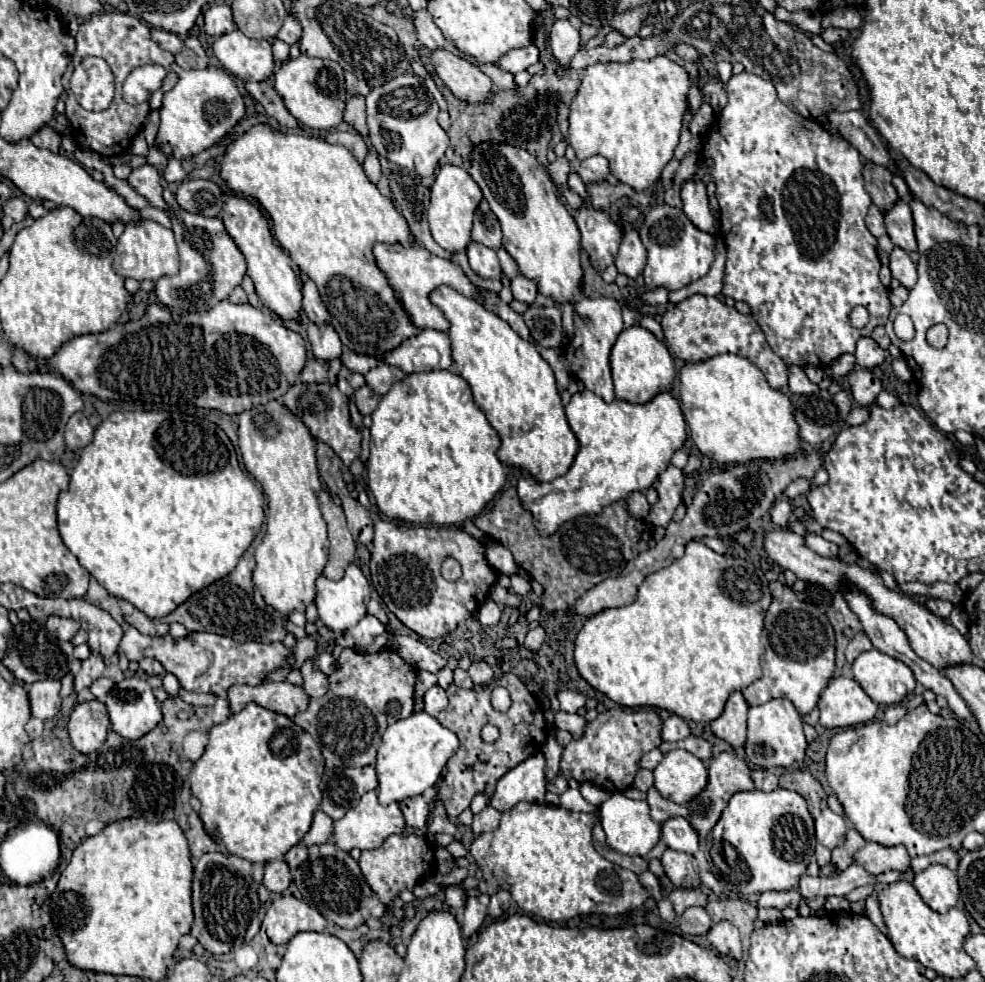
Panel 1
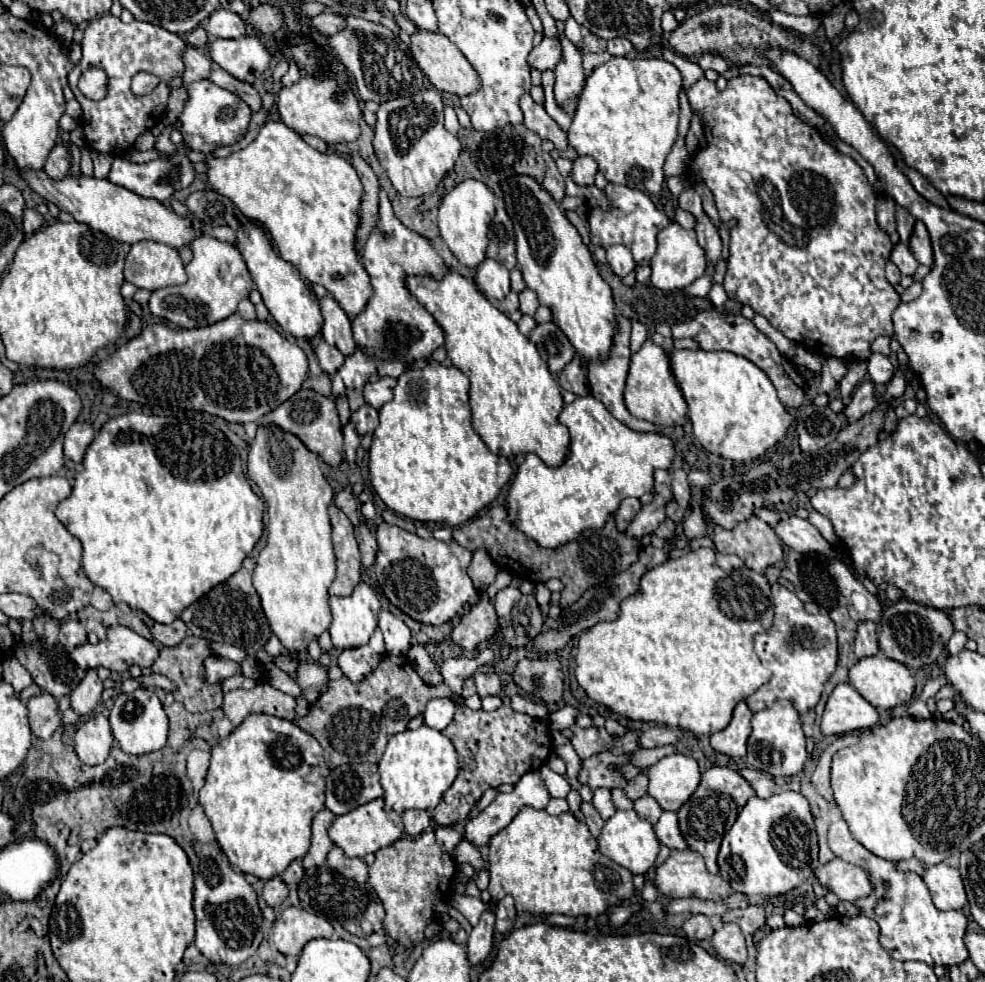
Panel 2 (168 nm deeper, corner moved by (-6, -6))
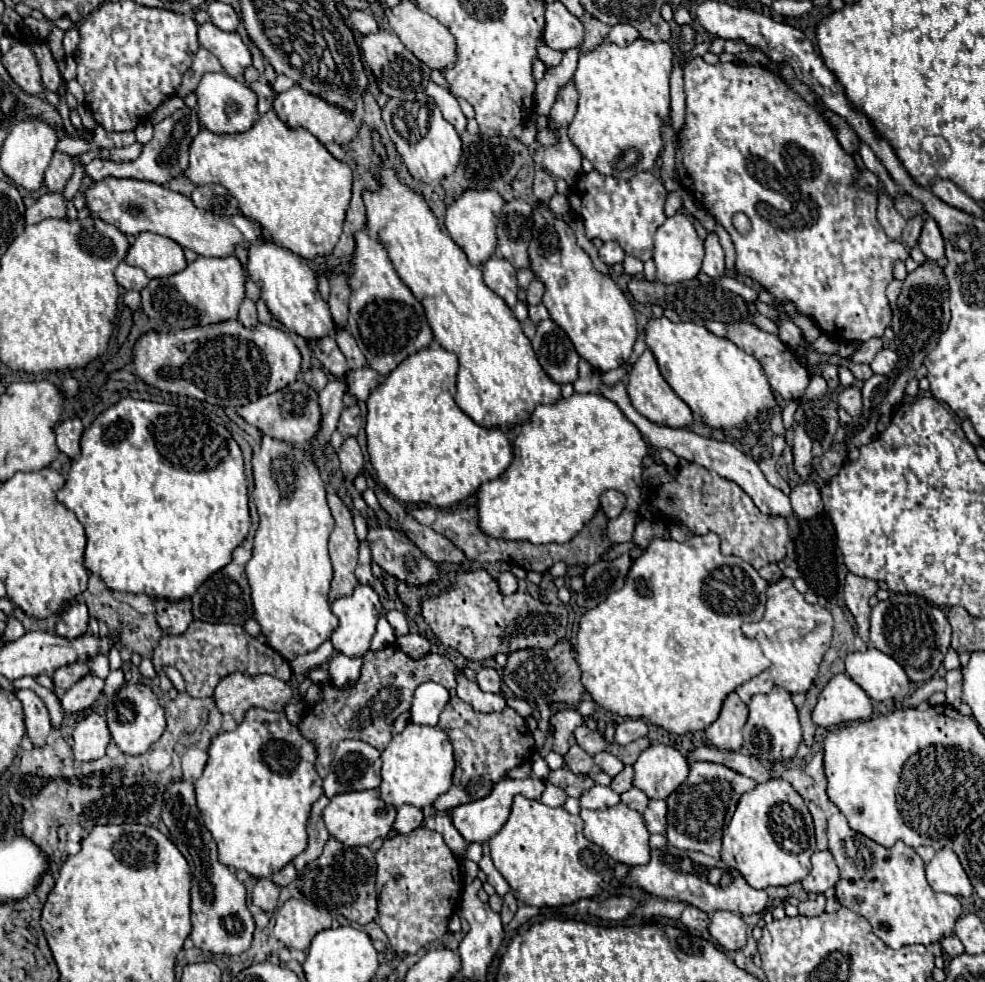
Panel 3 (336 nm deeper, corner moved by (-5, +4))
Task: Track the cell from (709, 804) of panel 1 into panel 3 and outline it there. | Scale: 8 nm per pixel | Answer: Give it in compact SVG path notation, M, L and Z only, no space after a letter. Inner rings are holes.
M691 763L689 777L667 797L667 843L677 849L701 851L711 857L719 857L721 835L729 805L737 805L745 791L755 789L755 781L735 773L733 769L717 763Z

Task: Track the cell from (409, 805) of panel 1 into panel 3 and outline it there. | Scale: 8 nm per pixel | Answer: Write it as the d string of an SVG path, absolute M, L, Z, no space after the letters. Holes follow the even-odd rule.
M403 805L397 809L397 819L393 823L393 829L401 835L407 835L423 825L423 813L415 809L413 805Z

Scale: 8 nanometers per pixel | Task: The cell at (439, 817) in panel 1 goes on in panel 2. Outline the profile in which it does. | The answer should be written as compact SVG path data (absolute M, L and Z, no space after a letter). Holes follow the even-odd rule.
M460 839L460 843L456 845L456 849L450 853L452 855L452 859L460 865L460 863L470 863L474 869L484 869L488 863L482 859L482 855L480 855L480 851L470 843L470 841L466 841L466 839Z

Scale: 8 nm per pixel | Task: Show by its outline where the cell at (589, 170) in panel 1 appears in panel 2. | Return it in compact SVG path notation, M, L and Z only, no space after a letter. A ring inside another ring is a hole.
M578 157L574 161L572 177L574 177L576 185L580 185L580 187L594 185L594 175L596 173L598 173L598 163L592 157Z

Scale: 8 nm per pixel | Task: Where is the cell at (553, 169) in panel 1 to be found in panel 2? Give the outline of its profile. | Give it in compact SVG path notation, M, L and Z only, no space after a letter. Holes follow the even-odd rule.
M550 163L548 165L548 171L546 171L546 177L544 177L544 181L542 181L542 187L552 195L552 199L556 201L556 203L560 203L564 197L566 197L566 187L564 187L564 179L562 179L562 175L558 173L558 169L556 169L556 165L554 163Z

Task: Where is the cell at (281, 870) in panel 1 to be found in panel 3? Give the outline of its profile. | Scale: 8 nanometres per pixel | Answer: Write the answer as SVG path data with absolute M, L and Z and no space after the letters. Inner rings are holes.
M267 877L267 879L259 879L253 895L251 895L253 905L261 907L267 915L273 915L273 911L277 909L277 901L279 901L279 887Z

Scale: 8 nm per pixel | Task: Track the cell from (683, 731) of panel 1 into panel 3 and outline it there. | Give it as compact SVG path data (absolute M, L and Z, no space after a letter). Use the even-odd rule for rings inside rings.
M625 719L615 727L615 743L627 745L647 735L647 725L641 719Z

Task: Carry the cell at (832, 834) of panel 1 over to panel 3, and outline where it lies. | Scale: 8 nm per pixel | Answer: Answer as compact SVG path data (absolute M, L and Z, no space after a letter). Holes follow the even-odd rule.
M843 813L829 817L829 851L839 865L841 879L835 885L837 901L865 917L873 933L891 949L905 945L929 945L941 941L943 935L953 933L955 921L961 915L961 903L955 895L935 893L925 879L925 863L913 847L897 841L891 849L869 837L853 831Z

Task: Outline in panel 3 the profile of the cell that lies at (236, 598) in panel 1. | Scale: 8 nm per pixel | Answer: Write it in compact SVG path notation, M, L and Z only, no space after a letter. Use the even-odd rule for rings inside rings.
M237 547L233 551L233 559L229 565L213 573L191 597L193 601L193 617L207 623L233 623L243 625L249 617L253 617L253 603L251 603L251 589L245 575L245 563L249 561L251 551L245 547Z

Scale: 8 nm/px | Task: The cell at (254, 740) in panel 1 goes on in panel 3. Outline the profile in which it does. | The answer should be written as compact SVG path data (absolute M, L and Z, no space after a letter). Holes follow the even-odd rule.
M259 707L247 711L243 723L235 731L219 733L209 747L209 761L195 781L197 807L205 827L213 835L219 861L235 871L247 871L261 879L271 877L287 863L291 863L307 847L307 819L311 805L323 795L323 779L315 771L315 747L307 741L295 725L291 725L283 711L273 713Z

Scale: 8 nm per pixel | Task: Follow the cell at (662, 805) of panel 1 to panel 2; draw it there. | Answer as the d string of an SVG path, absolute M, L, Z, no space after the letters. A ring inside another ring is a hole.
M644 795L644 797L640 797L638 801L634 801L634 811L636 811L642 819L650 821L652 825L656 825L658 819L660 819L660 815L662 815L660 805L658 805L656 799L652 799L650 795Z

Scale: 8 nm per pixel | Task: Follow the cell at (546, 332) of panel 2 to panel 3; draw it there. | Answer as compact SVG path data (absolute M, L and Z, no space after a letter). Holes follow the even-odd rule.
M551 319L541 321L537 325L537 335L533 337L531 343L533 343L533 351L537 355L539 365L551 377L551 381L559 385L577 381L579 355L571 339L555 321Z

